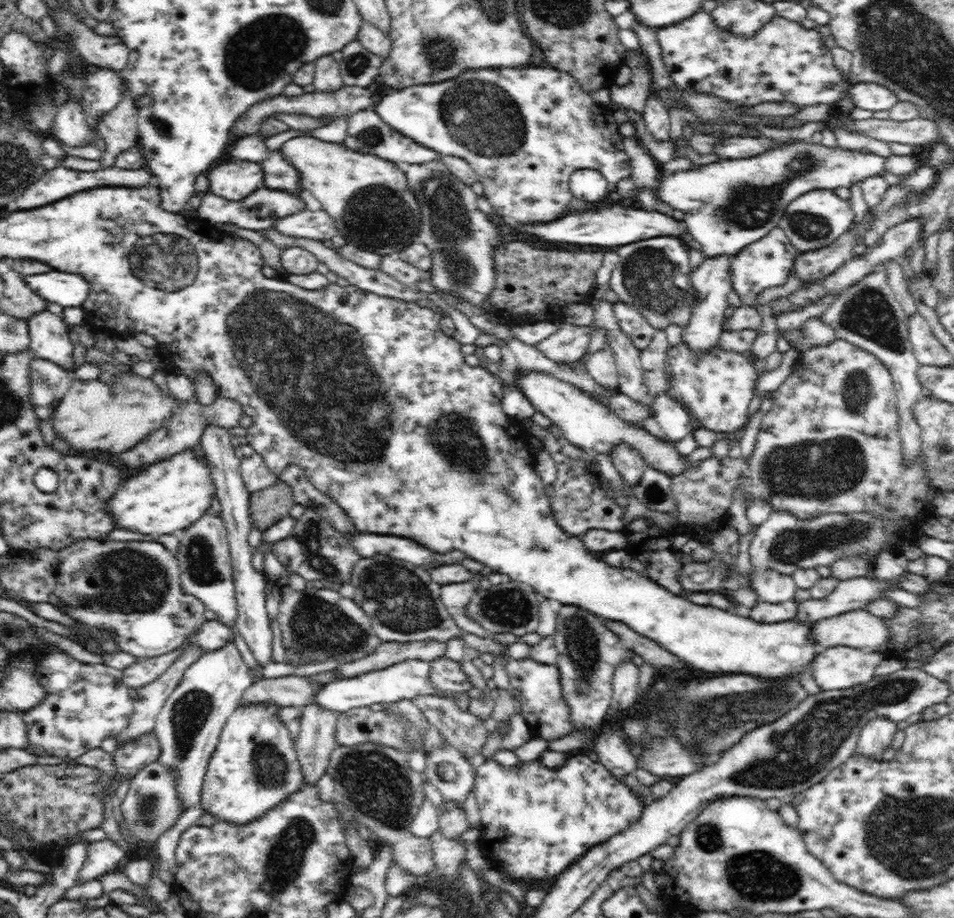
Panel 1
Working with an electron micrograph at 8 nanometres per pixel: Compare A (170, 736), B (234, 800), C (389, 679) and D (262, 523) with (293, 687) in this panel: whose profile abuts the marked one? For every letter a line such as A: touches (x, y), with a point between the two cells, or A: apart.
A: touches (244, 692)
B: touches (261, 701)
C: touches (315, 693)
D: apart

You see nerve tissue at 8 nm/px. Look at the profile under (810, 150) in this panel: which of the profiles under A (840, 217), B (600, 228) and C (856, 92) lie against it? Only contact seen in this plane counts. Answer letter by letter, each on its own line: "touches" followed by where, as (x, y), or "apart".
A: touches (797, 198)
B: touches (685, 227)
C: apart

